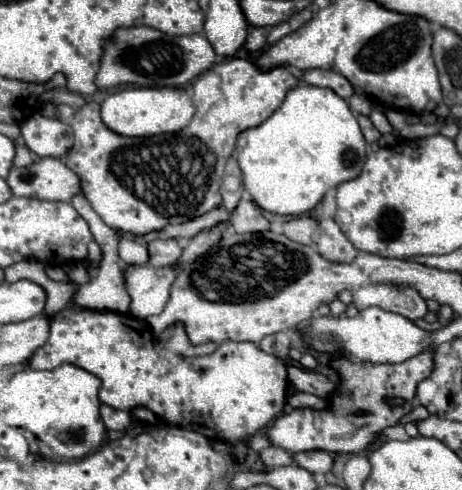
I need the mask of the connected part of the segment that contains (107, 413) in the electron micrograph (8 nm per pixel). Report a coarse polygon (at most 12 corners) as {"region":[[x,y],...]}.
{"region":[[100,408],[108,430],[126,430],[132,422],[128,412]]}

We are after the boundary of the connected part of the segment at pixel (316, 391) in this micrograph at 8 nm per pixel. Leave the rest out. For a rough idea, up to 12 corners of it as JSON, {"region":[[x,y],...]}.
{"region":[[288,366],[288,380],[298,392],[328,396],[336,384],[326,376]]}

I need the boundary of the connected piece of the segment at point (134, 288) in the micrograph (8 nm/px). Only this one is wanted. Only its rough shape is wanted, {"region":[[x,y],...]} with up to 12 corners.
{"region":[[126,266],[130,312],[156,316],[170,298],[176,268]]}

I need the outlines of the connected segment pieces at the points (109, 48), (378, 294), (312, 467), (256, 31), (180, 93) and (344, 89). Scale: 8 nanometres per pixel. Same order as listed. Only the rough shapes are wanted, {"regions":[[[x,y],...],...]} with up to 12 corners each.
{"regions":[[[118,28],[98,88],[184,86],[216,64],[202,34]],[[372,284],[354,290],[358,310],[378,306],[408,320],[428,314],[410,286]],[[322,450],[294,456],[298,466],[316,474],[330,472],[332,454]],[[250,28],[246,50],[258,52],[266,46],[268,28]],[[126,88],[102,102],[120,136],[172,134],[196,108],[184,88]],[[308,70],[304,80],[312,86],[334,90],[348,100],[352,84],[332,70]]]}

